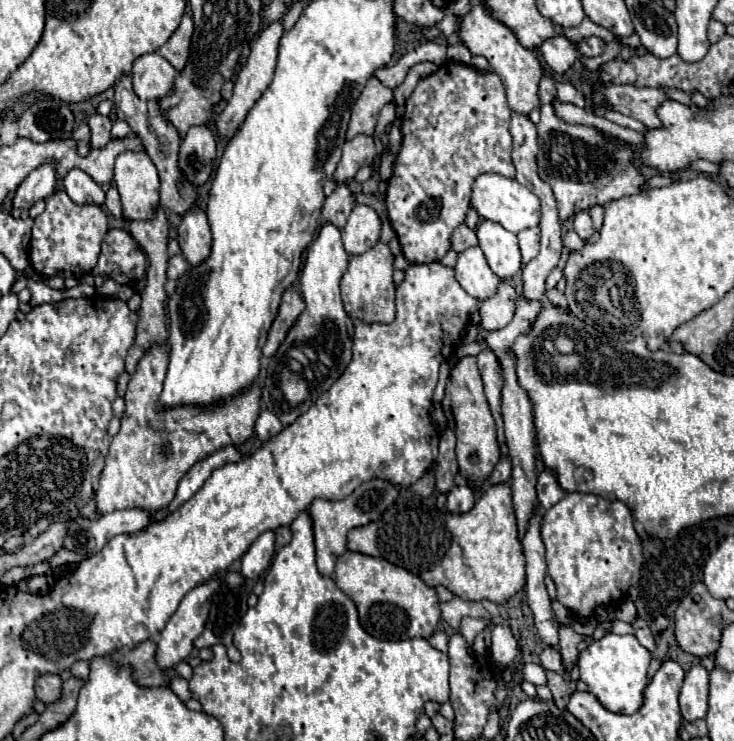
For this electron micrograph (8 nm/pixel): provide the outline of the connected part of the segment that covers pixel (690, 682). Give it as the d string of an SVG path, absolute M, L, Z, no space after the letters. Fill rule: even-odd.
M694 666L680 690L680 710L686 722L696 722L706 716L708 710L708 672L702 666Z

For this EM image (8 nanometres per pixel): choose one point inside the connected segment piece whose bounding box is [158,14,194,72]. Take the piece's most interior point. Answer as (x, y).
(176, 50)

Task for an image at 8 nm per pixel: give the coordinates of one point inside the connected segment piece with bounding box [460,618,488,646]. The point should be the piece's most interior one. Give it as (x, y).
(471, 627)

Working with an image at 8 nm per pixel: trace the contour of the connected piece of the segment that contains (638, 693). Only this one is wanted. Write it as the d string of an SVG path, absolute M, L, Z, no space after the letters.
M608 632L604 638L592 642L586 650L580 652L580 680L588 686L588 692L594 694L606 710L618 714L634 714L642 706L642 690L648 684L646 670L650 660L650 652L632 634L618 636Z

